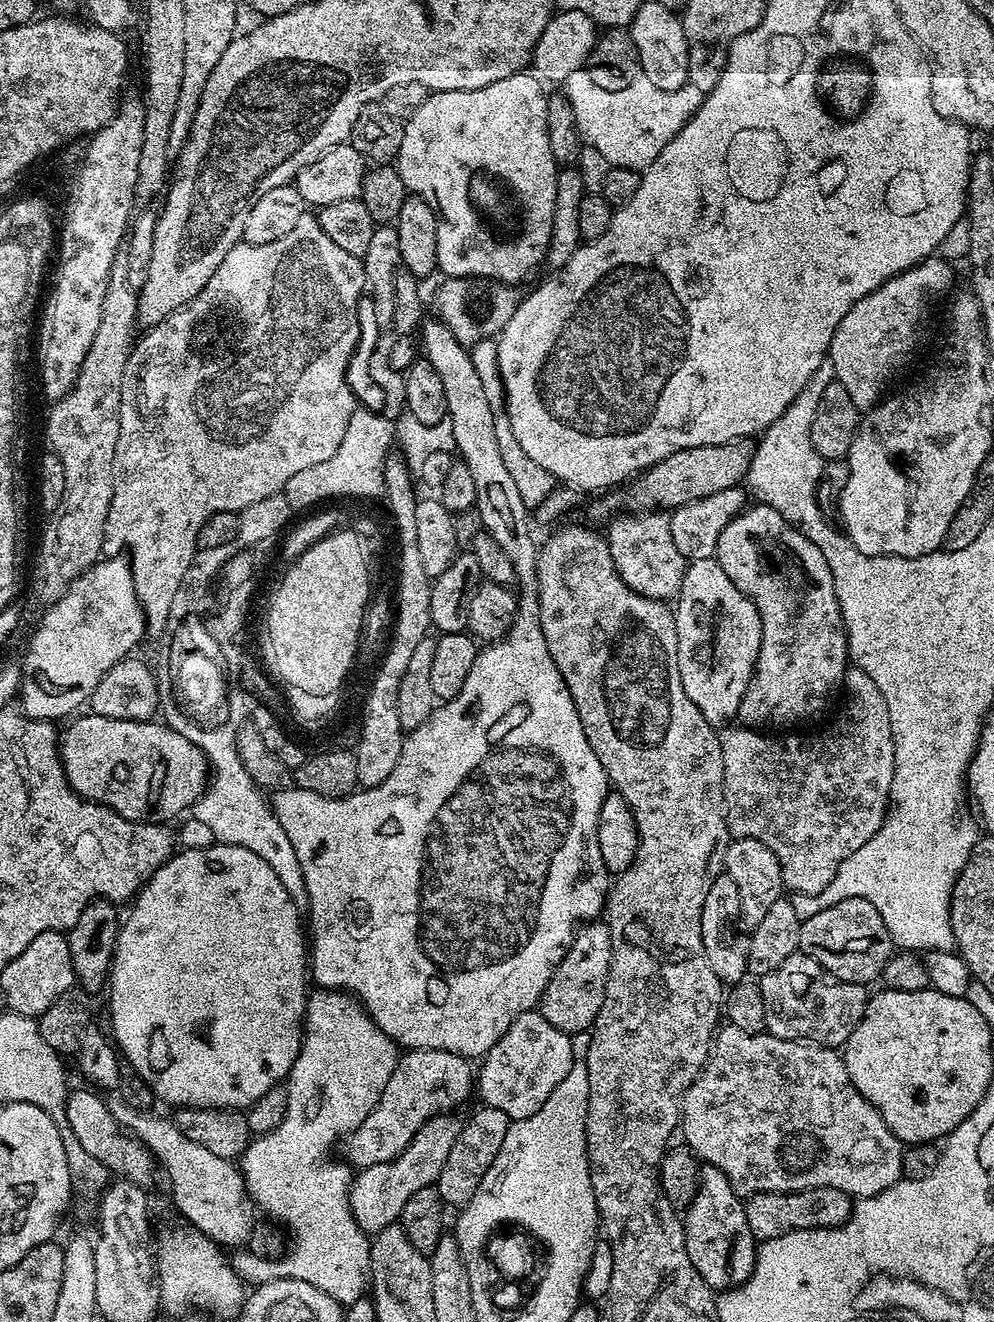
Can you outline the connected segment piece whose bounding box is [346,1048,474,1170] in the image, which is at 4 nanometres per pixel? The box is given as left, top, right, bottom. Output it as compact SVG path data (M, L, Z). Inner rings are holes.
M413 1048L405 1051L397 1059L394 1074L390 1074L390 1082L386 1082L380 1101L370 1114L366 1114L366 1122L346 1137L348 1160L353 1169L390 1162L408 1148L408 1143L426 1121L451 1113L471 1092L473 1095L474 1068L468 1064L471 1064L469 1057L450 1054L446 1050Z

